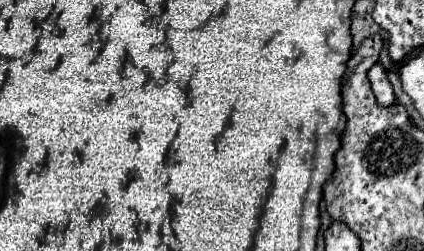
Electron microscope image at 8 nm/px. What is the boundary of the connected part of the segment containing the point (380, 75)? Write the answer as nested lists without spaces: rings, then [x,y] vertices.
[[[376,63],[376,65],[370,69],[368,77],[370,77],[370,81],[372,81],[372,91],[374,91],[374,95],[376,95],[376,101],[378,101],[380,105],[384,105],[384,107],[390,105],[390,103],[394,103],[394,89],[392,89],[392,83],[390,83],[388,73],[386,73],[386,69],[382,67],[382,63]]]

